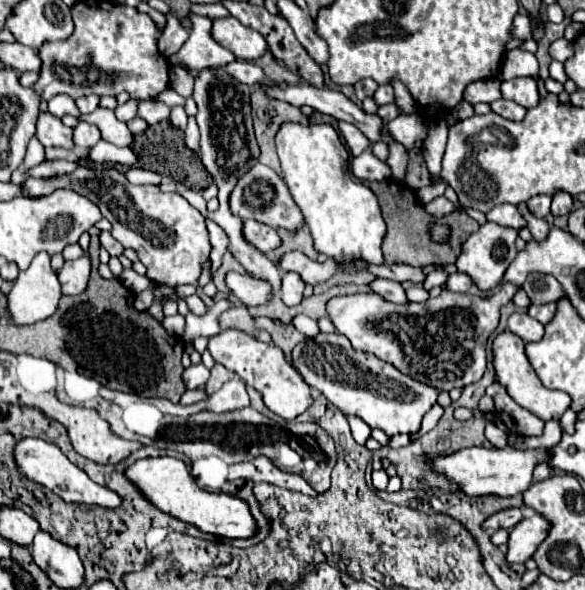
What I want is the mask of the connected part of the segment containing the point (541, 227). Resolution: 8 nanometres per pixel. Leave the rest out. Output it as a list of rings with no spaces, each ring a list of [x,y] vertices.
[[[524,202],[518,206],[518,210],[520,210],[520,214],[524,216],[526,226],[528,226],[528,228],[530,228],[530,232],[532,232],[532,238],[536,238],[536,240],[544,240],[544,238],[546,238],[546,234],[548,234],[548,230],[550,230],[548,222],[546,222],[546,220],[542,220],[542,218],[536,218],[536,216],[528,210],[528,206],[526,206]]]

